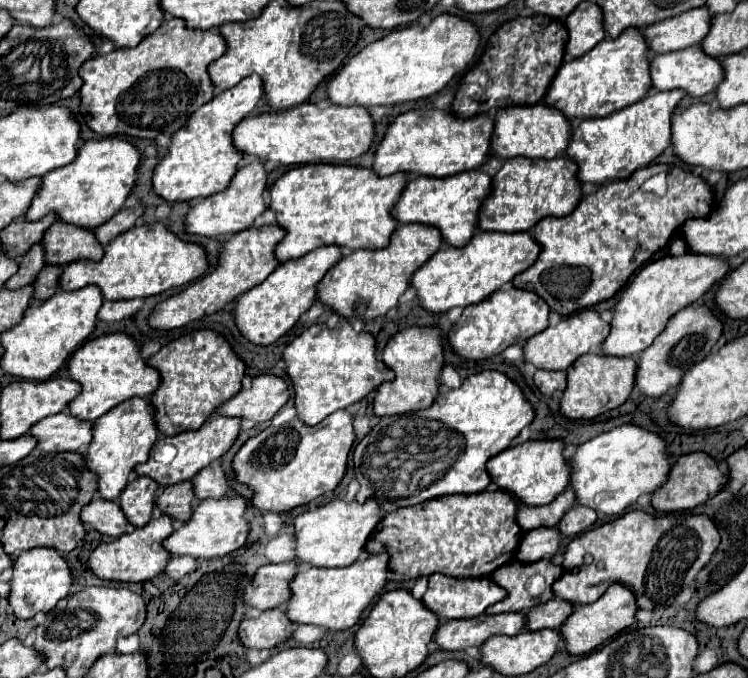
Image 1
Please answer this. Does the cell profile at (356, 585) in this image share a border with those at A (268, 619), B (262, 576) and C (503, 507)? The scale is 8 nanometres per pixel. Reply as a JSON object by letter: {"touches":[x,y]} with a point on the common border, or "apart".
{"A":{"touches":[288,617]},"B":{"touches":[289,585]},"C":{"touches":[383,552]}}

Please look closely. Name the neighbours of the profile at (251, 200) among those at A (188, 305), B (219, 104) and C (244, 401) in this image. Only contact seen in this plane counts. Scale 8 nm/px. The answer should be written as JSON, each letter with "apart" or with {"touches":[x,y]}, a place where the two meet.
{"A":{"touches":[238,231]},"B":{"touches":[217,192]},"C":"apart"}

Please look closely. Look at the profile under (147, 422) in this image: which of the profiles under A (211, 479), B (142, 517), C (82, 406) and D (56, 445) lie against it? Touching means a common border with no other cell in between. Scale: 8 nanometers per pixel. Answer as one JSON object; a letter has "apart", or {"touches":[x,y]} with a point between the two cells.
{"A":"apart","B":{"touches":[124,487]},"C":{"touches":[119,404]},"D":{"touches":[92,437]}}

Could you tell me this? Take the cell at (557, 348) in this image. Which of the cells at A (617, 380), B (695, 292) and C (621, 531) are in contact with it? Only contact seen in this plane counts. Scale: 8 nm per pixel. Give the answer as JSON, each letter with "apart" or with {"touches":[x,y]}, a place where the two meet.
{"A":{"touches":[579,358]},"B":{"touches":[606,337]},"C":"apart"}

